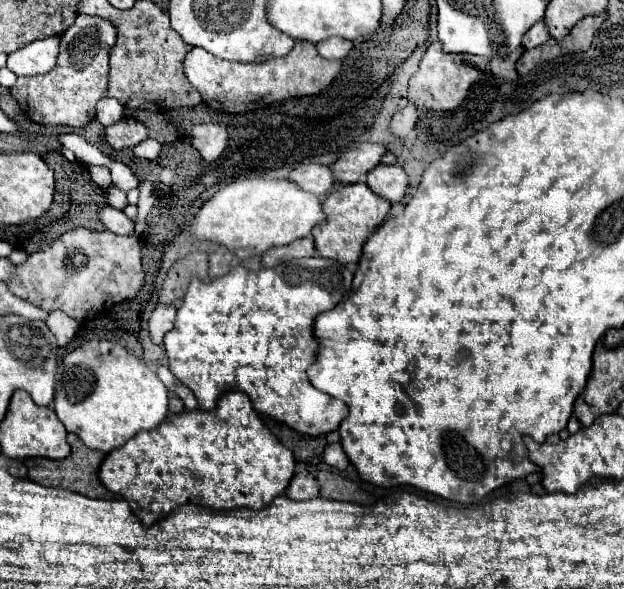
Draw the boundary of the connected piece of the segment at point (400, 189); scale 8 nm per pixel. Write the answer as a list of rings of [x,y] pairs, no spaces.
[[[380,163],[368,173],[366,183],[376,195],[388,199],[390,203],[402,201],[408,187],[404,169],[400,165],[384,165],[384,163]]]

